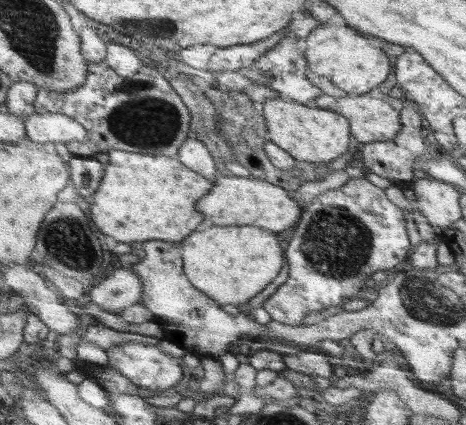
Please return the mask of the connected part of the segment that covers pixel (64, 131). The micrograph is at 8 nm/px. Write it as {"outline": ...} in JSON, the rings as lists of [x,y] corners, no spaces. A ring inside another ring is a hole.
{"outline":[[[32,114],[24,120],[26,136],[35,144],[47,144],[48,142],[86,142],[88,132],[86,128],[64,114]]]}

